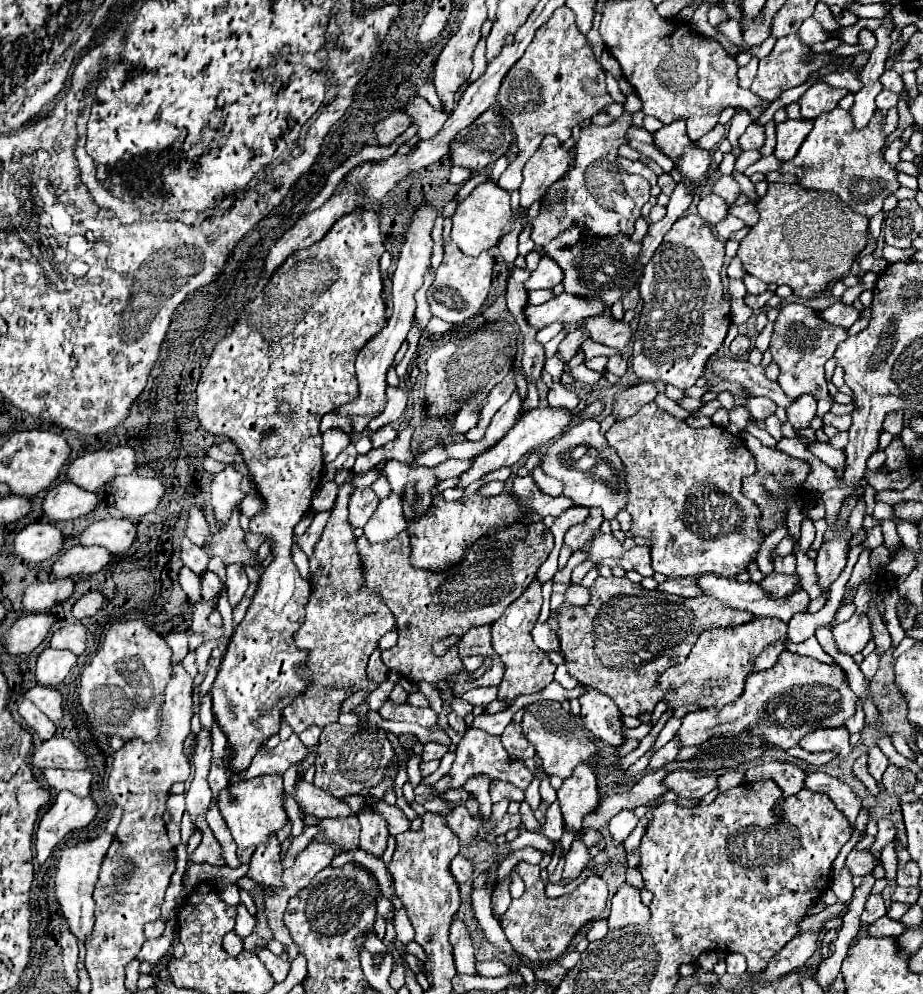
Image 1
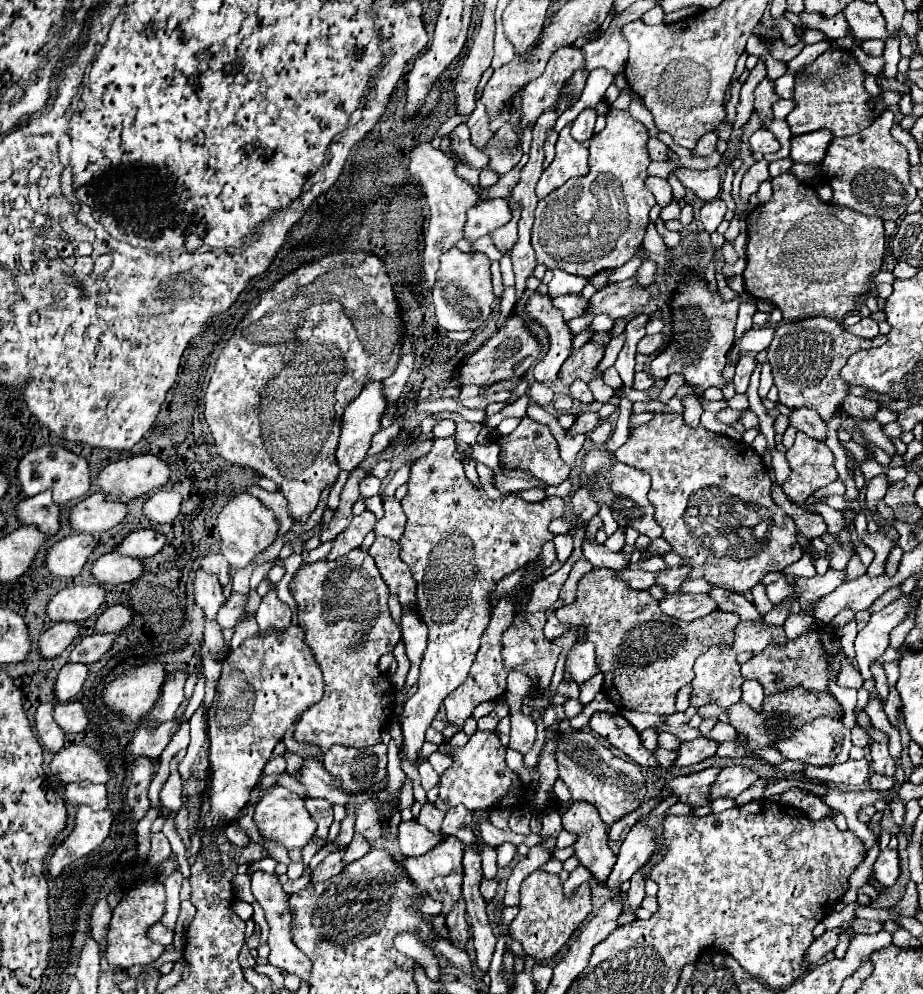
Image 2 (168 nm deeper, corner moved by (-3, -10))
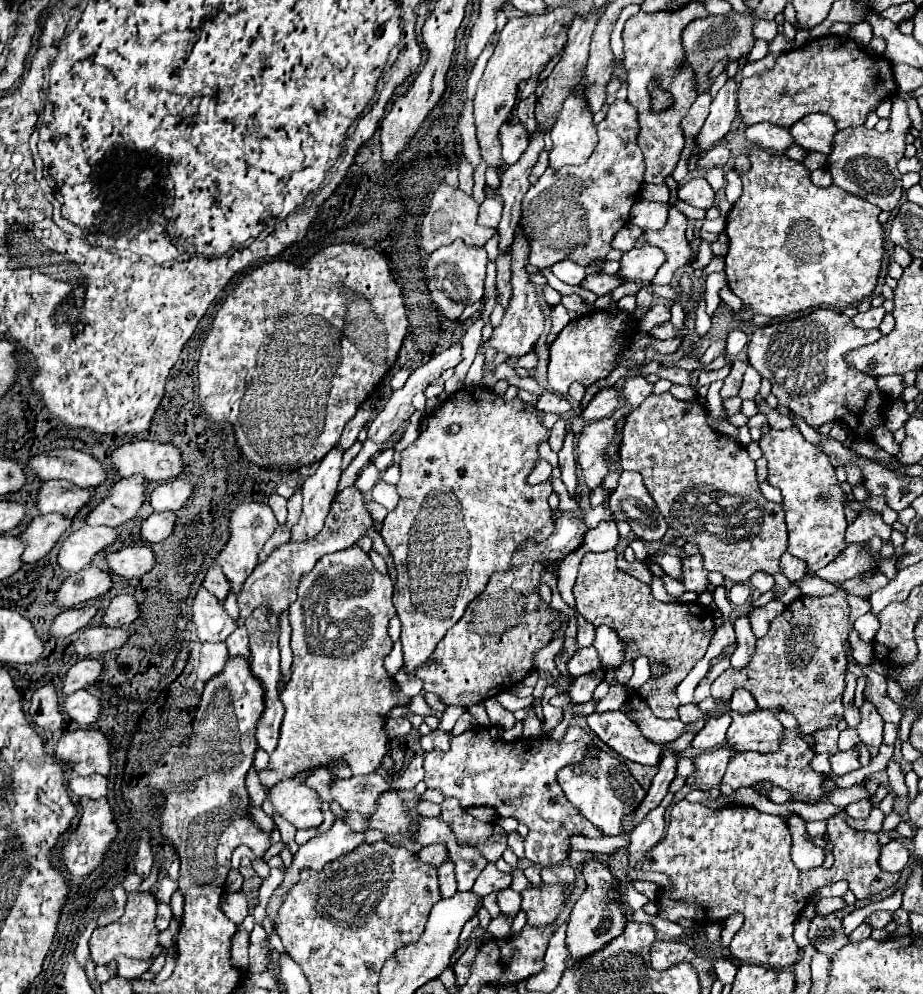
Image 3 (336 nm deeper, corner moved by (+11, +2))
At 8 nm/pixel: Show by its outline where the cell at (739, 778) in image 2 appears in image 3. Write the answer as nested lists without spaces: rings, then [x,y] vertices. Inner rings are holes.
[[[786,730],[786,734],[782,736],[782,742],[780,742],[776,752],[768,752],[768,754],[762,754],[762,752],[742,752],[742,754],[736,754],[732,758],[732,762],[730,762],[730,766],[728,766],[726,776],[724,776],[722,782],[736,790],[736,788],[742,788],[742,786],[750,786],[752,788],[758,782],[766,780],[772,786],[778,786],[778,788],[784,788],[784,790],[792,792],[792,796],[790,796],[792,802],[816,804],[822,796],[830,794],[832,790],[824,788],[822,786],[824,776],[810,768],[810,760],[812,758],[814,758],[812,748],[794,730]]]

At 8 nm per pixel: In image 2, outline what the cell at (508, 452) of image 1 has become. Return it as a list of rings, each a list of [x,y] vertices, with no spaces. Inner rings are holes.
[[[584,412],[584,414],[576,416],[574,424],[566,430],[566,434],[570,434],[570,436],[588,434],[588,432],[592,432],[596,428],[596,424],[598,424],[598,414],[596,412]]]

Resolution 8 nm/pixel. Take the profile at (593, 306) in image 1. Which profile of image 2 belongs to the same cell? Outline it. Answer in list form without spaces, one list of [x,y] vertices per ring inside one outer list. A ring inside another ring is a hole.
[[[630,278],[618,284],[610,284],[604,290],[598,290],[590,298],[588,310],[584,310],[584,314],[590,314],[590,316],[606,314],[612,320],[632,318],[642,310],[648,298],[650,294],[644,288],[634,288],[634,280]]]

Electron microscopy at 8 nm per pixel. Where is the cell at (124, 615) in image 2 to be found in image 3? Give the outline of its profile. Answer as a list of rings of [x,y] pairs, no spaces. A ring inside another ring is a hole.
[[[122,594],[122,596],[112,598],[102,620],[104,620],[106,626],[120,628],[120,626],[132,624],[138,616],[140,616],[140,608],[138,608],[138,602],[134,600],[134,596]]]

